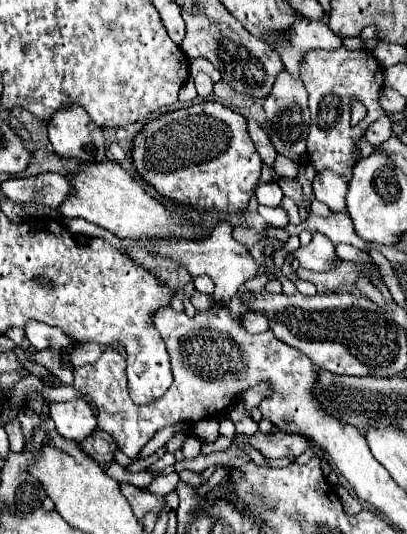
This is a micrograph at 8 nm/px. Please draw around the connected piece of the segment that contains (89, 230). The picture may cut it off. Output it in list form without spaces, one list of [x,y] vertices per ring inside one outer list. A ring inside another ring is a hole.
[[[82,218],[65,219],[65,226],[72,234],[84,234],[89,237],[101,237],[104,240],[110,241],[121,254],[127,256],[127,252],[121,245],[121,239],[111,234],[109,231],[101,228],[93,223],[87,222]]]

